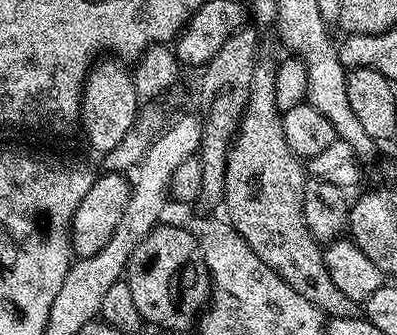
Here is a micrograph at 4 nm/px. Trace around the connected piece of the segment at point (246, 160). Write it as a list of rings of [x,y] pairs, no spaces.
[[[255,62],[252,85],[246,98],[246,108],[230,144],[226,158],[226,176],[222,186],[221,206],[226,206],[224,218],[238,230],[240,237],[248,241],[252,253],[268,265],[300,297],[312,301],[330,319],[353,319],[359,314],[359,304],[344,297],[340,289],[328,277],[328,269],[322,260],[323,248],[312,237],[302,212],[302,187],[308,178],[303,160],[290,150],[284,137],[283,112],[274,102],[276,89],[275,64]]]

